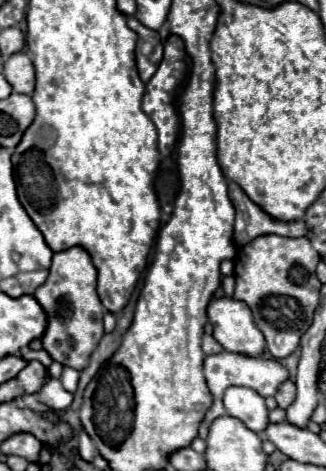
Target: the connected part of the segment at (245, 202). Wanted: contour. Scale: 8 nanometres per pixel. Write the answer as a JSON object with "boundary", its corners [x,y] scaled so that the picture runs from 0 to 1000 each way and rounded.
{"boundary":[[[702,384],[702,423],[721,439],[721,490],[715,490],[721,499],[715,503],[739,520],[758,520],[782,503],[825,499],[825,495],[893,503],[893,507],[942,499],[942,482],[929,469],[893,469],[893,473],[844,469],[801,439],[788,439],[715,384]]]}

